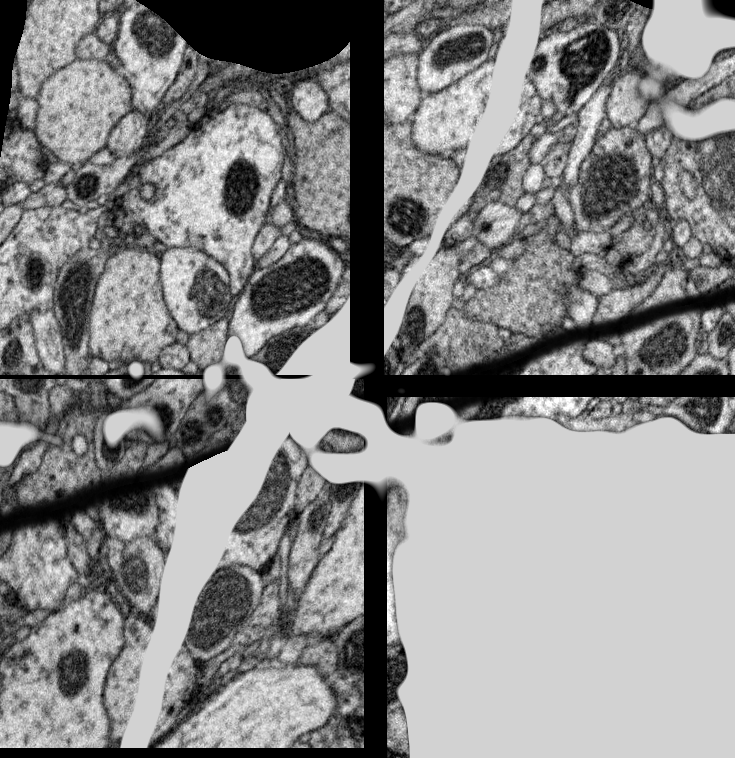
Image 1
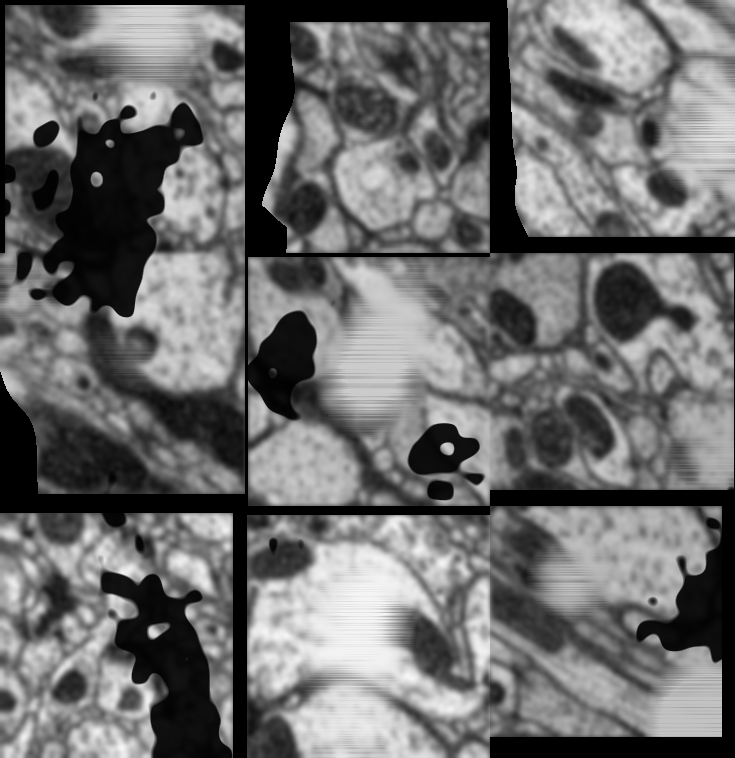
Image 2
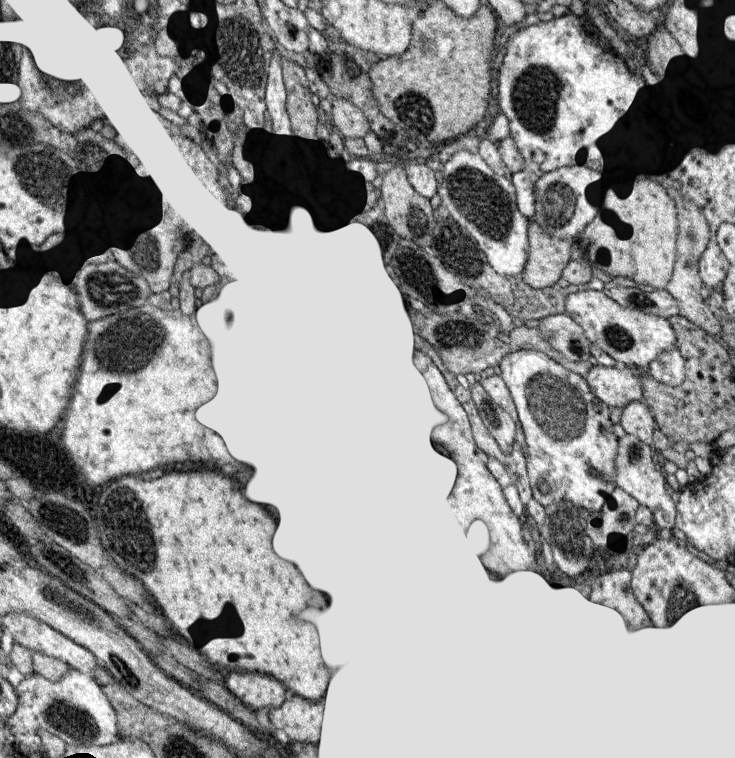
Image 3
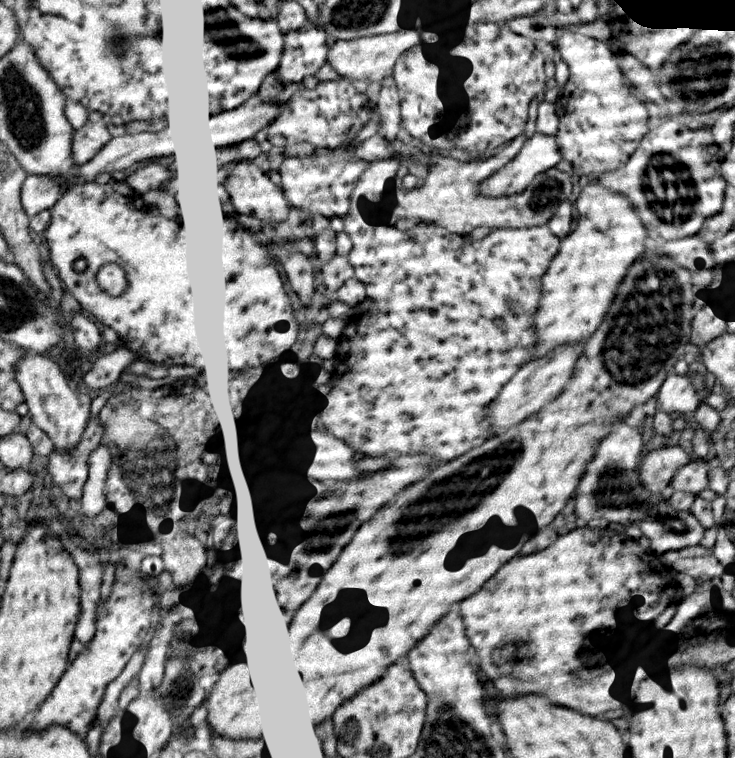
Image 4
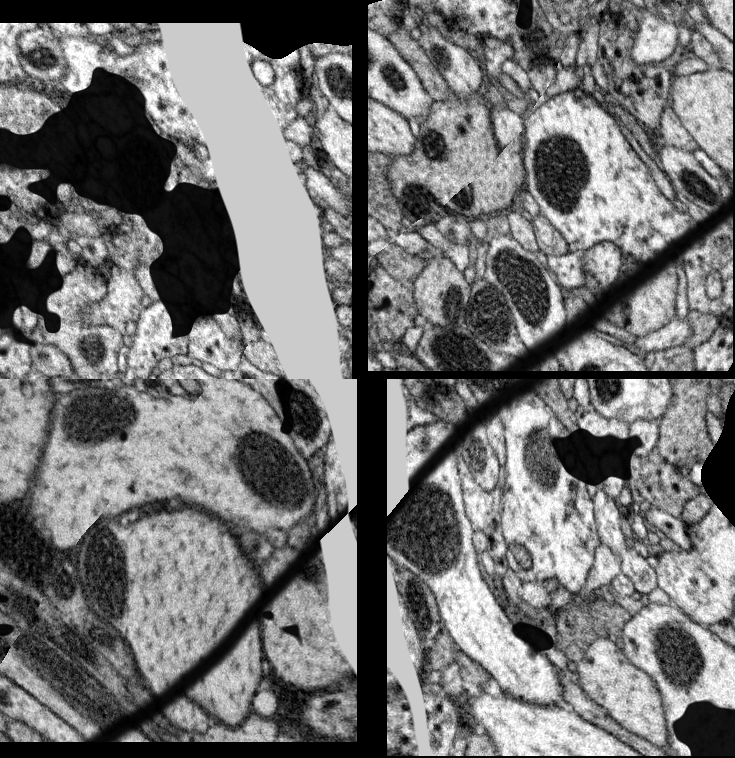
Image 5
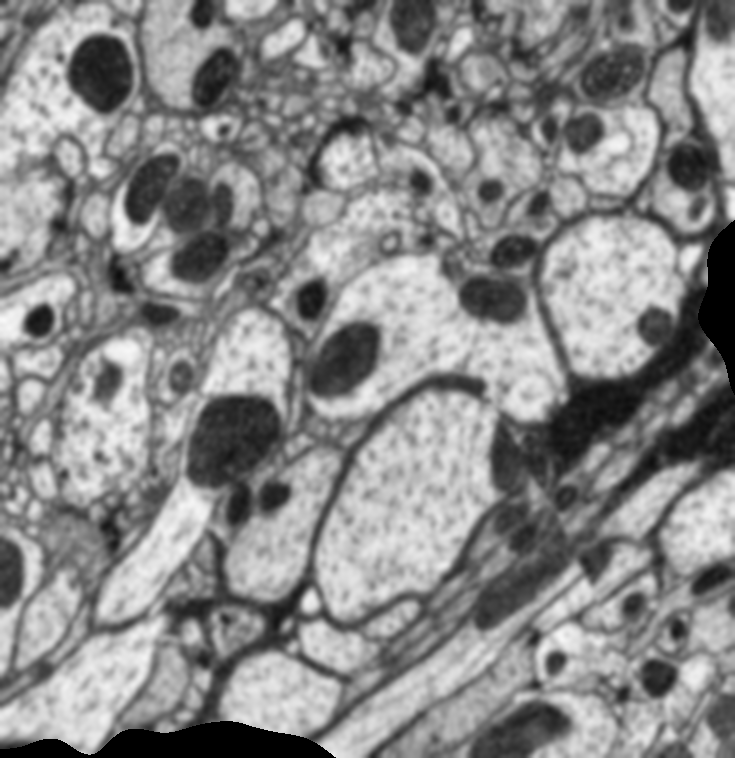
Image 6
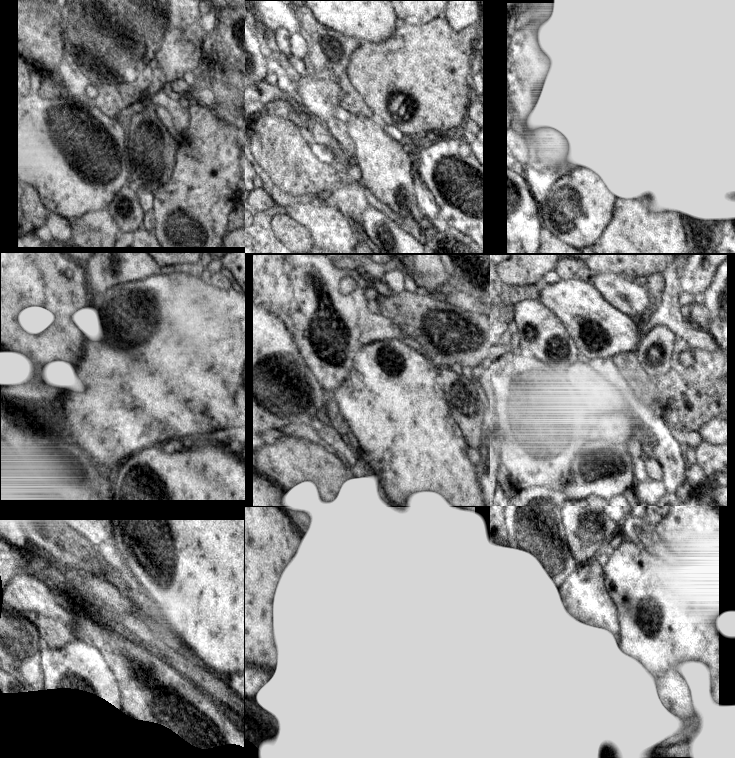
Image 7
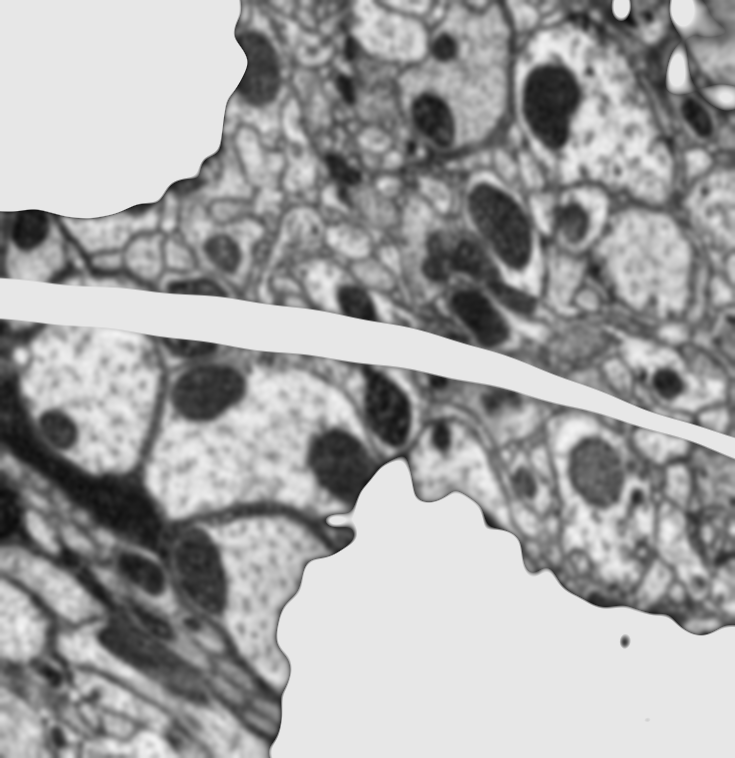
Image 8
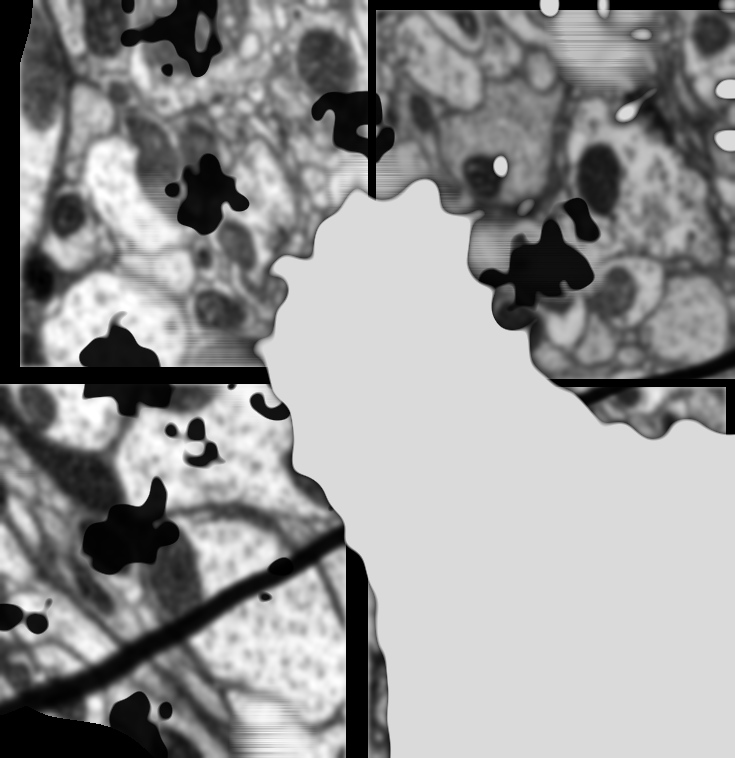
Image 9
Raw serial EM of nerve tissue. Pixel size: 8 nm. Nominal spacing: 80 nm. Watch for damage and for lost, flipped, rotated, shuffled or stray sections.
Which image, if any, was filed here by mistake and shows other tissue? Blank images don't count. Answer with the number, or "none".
4

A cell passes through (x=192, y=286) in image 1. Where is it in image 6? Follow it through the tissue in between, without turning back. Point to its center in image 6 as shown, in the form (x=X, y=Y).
(x=70, y=156)

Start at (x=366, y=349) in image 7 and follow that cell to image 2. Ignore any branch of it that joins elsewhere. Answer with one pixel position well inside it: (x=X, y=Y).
(x=33, y=169)

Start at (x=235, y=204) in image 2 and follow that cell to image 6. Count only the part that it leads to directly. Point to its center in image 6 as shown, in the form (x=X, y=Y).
(x=43, y=481)

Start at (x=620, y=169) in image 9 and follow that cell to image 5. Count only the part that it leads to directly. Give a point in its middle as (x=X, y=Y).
(x=588, y=180)

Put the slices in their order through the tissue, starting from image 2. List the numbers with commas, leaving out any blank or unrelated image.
2, 6, 5, 8, 3, 9, 1, 7

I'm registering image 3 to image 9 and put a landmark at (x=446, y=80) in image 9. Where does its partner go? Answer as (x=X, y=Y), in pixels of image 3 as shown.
(x=366, y=28)

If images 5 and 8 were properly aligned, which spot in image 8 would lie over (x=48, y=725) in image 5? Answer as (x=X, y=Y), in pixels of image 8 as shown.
(x=148, y=717)

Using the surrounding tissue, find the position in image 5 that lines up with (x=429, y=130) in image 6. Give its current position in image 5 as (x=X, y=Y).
(x=143, y=282)

